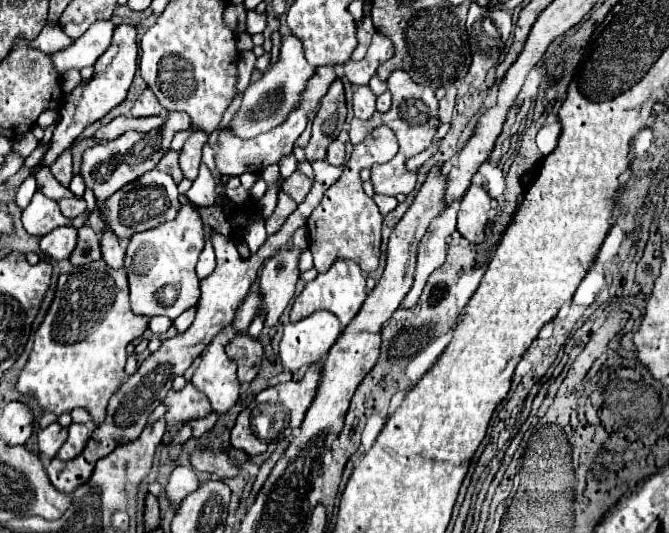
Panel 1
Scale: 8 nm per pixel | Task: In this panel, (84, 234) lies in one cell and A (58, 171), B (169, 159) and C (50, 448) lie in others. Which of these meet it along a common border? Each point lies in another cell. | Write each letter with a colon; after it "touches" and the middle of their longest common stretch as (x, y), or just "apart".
A: apart
B: apart
C: apart

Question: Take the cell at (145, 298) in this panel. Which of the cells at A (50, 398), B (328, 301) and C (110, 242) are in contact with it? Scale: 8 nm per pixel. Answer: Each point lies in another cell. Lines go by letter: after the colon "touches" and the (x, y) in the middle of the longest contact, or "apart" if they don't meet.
A: touches (128, 296)
B: apart
C: touches (124, 255)

